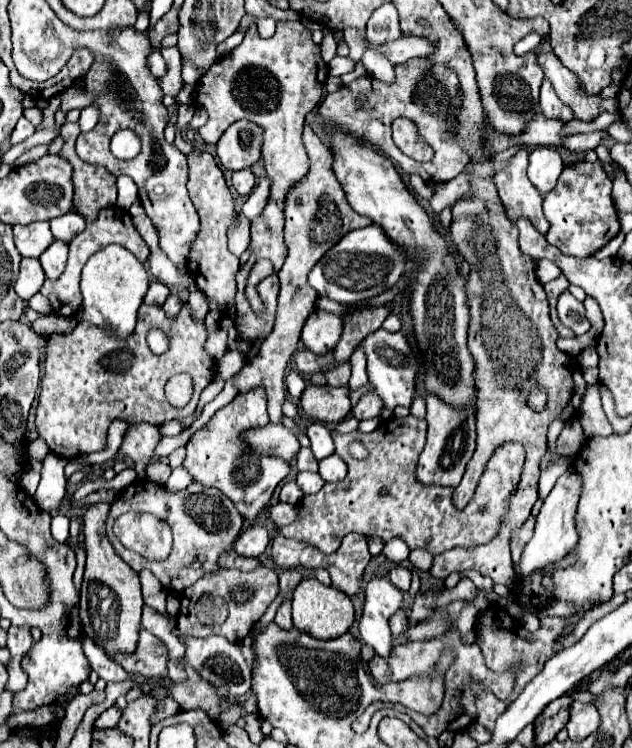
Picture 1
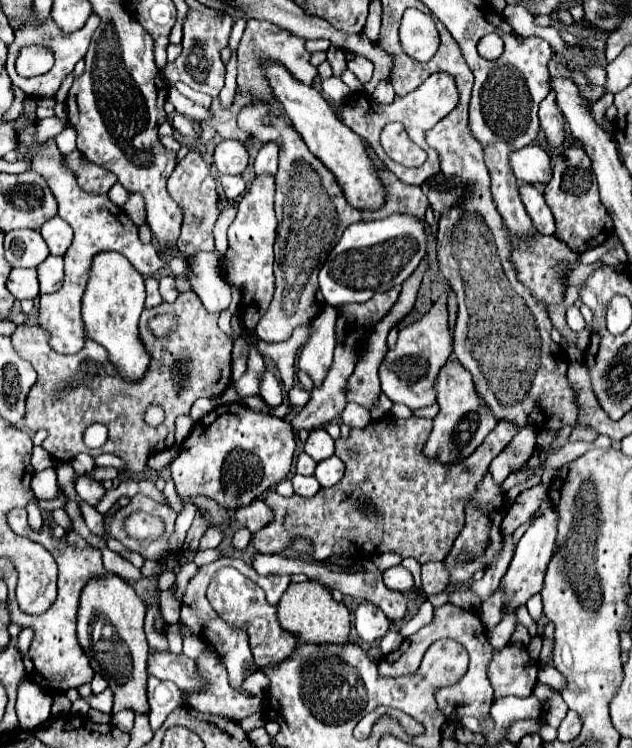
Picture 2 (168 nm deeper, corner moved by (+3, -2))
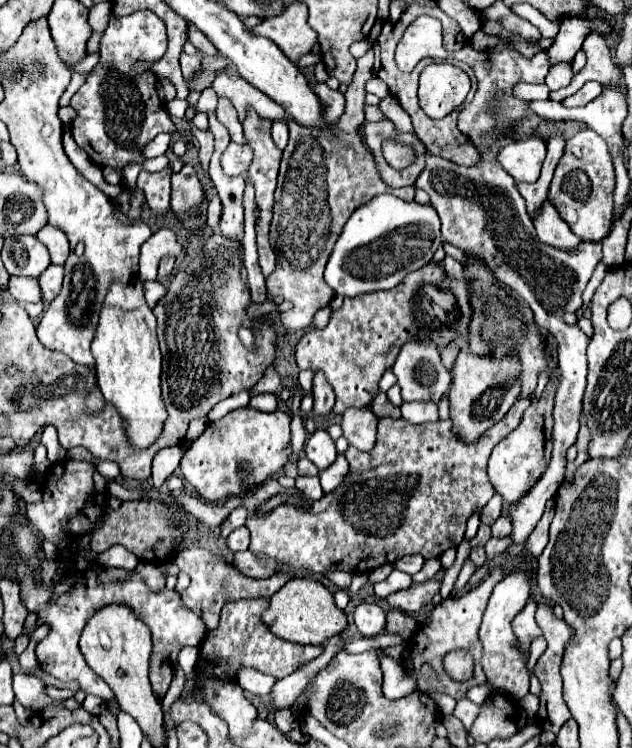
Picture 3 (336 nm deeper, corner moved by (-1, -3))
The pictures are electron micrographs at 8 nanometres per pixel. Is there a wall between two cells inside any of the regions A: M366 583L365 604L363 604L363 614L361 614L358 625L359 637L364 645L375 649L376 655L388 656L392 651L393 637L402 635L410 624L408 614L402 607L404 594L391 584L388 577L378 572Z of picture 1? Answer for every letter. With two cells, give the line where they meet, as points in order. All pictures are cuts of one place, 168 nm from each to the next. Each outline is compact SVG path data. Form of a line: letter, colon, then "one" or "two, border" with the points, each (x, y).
A: two, border (401, 607), (390, 617), (388, 622), (390, 632), (394, 636)

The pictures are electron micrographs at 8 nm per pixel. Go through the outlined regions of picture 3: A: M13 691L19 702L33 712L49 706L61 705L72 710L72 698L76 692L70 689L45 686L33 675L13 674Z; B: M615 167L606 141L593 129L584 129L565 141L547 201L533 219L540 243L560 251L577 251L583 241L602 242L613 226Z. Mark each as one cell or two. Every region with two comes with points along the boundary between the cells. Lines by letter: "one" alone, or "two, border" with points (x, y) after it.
A: two, border (45, 686), (44, 692), (54, 699), (65, 700), (71, 698)
B: two, border (547, 201), (567, 225), (583, 240)

